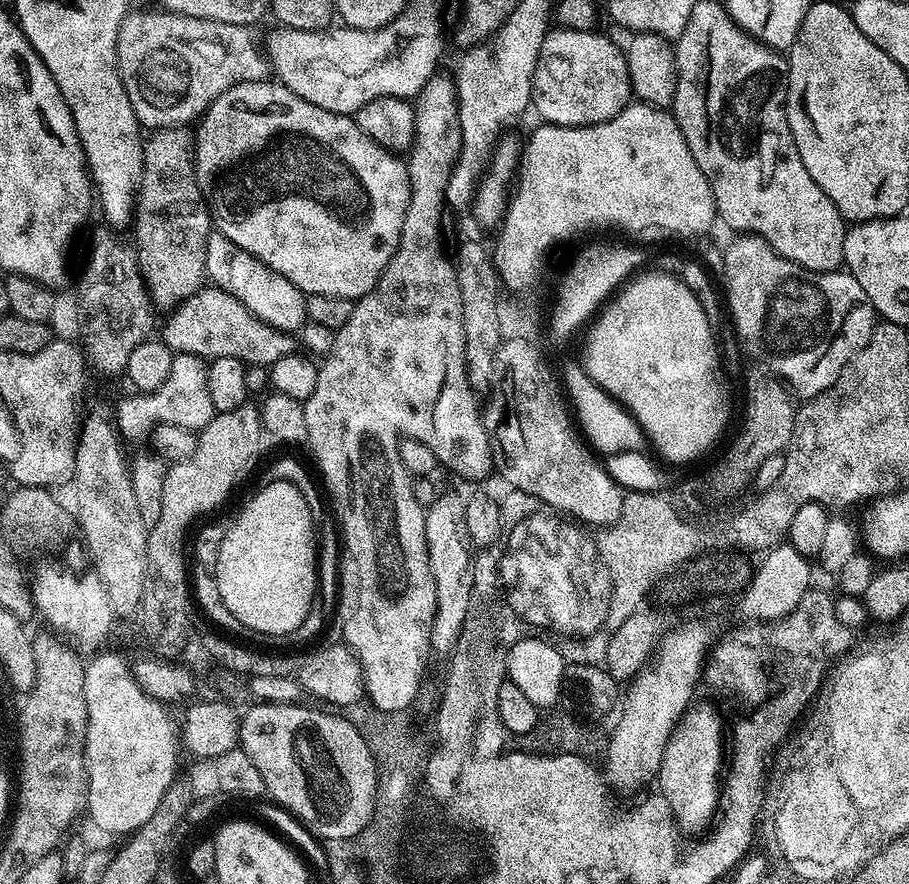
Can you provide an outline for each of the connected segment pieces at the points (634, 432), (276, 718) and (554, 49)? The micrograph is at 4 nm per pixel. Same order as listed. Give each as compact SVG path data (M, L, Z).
M579 361L568 363L564 372L561 371L560 380L581 433L597 453L609 456L623 451L643 451L647 447L648 439L640 424L619 401L594 383Z
M256 702L253 705L245 716L243 713L239 717L238 744L244 749L250 762L258 766L258 774L262 774L265 793L269 797L272 795L281 809L291 813L300 824L304 823L314 835L321 836L321 841L343 842L343 840L352 840L355 836L357 839L371 822L376 784L374 758L370 756L370 751L366 748L358 730L343 715L333 714L319 707L304 708L303 703Z
M557 27L549 31L538 54L538 66L534 70L531 107L536 108L539 118L546 124L581 128L587 124L601 124L618 115L633 99L630 74L626 66L624 48L616 45L608 36L599 36L599 31L579 32Z

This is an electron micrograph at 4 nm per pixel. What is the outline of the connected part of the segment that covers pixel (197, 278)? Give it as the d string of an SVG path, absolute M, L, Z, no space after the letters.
M181 126L157 128L149 136L144 140L144 177L134 209L134 248L153 305L171 310L205 287L206 242L214 225L196 181L193 133Z

